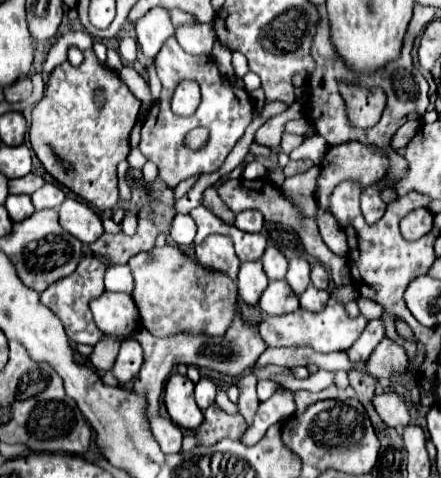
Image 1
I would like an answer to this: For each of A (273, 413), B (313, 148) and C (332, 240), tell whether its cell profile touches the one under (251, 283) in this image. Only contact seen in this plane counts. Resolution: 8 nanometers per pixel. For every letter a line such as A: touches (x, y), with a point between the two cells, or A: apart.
A: apart
B: apart
C: apart

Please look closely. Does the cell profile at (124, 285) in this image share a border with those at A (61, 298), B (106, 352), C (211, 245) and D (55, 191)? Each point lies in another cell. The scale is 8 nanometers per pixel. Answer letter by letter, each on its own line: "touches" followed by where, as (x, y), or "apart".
A: touches (104, 276)
B: apart
C: apart
D: apart

